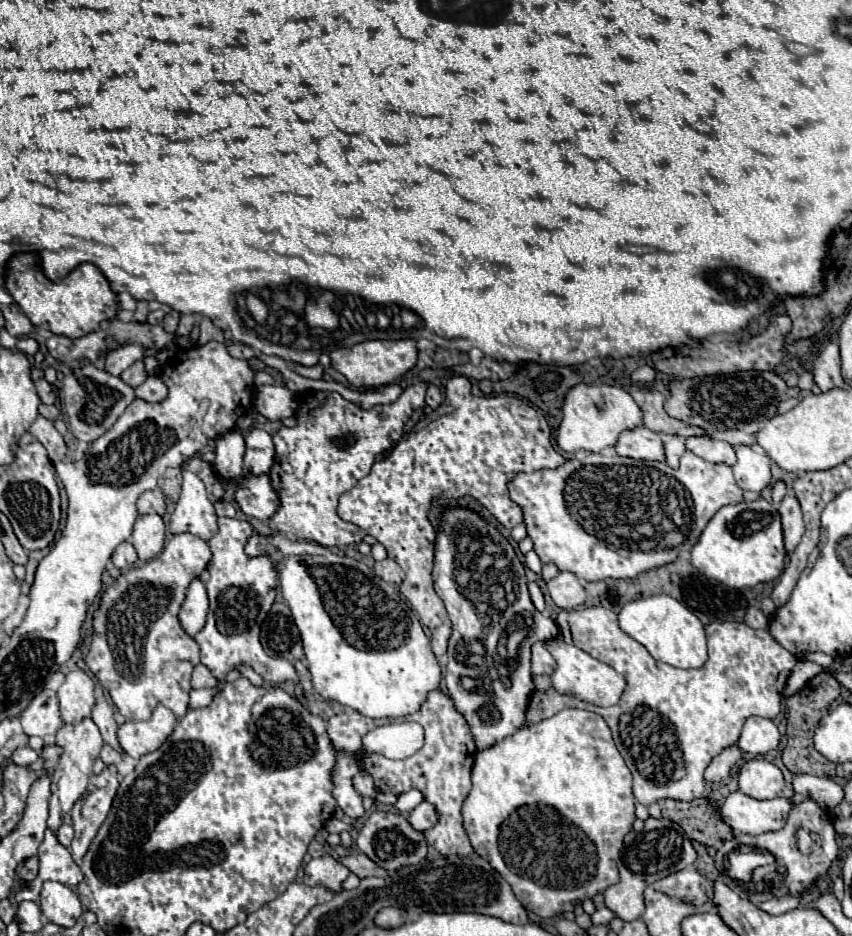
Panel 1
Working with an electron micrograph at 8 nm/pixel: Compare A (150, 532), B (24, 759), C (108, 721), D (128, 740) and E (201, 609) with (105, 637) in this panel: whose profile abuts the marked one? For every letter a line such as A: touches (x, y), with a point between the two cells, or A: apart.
A: touches (156, 554)
B: apart
C: touches (110, 701)
D: touches (153, 712)
E: touches (181, 606)

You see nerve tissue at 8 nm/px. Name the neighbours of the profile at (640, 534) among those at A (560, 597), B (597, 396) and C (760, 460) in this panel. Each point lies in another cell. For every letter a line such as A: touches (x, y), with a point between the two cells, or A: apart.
A: touches (571, 573)
B: touches (596, 452)
C: touches (735, 480)

